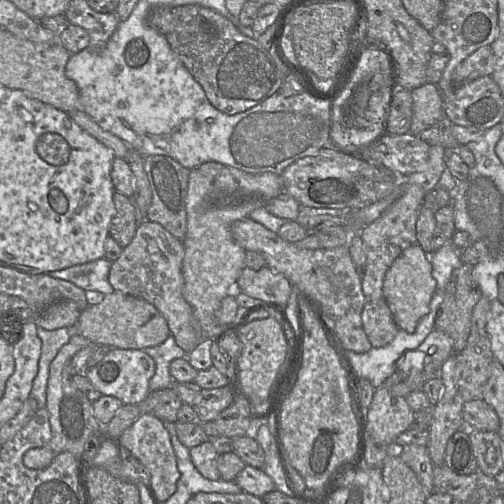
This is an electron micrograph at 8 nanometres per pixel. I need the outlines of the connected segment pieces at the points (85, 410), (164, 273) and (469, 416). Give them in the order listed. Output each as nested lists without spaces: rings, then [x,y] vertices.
[[[73,334],[52,360],[46,391],[46,409],[49,413],[52,438],[44,447],[30,449],[24,454],[23,464],[26,467],[46,468],[58,454],[70,452],[78,458],[79,465],[85,470],[96,451],[107,444],[107,433],[93,414],[92,402],[73,384],[69,375],[69,361],[77,352],[90,344],[90,341],[81,335]]]
[[[141,221],[131,242],[112,262],[108,280],[115,291],[136,296],[155,306],[167,321],[171,335],[185,352],[193,351],[203,340],[202,331],[193,309],[184,299],[182,262],[183,242],[157,222]]]
[[[482,398],[466,402],[462,409],[462,419],[468,431],[498,432],[500,421],[496,411]]]

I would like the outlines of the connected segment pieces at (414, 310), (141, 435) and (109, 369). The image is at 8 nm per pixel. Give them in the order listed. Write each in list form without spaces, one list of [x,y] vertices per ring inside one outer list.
[[[415,243],[405,249],[385,274],[383,294],[398,328],[414,333],[419,321],[429,313],[436,280],[432,275],[430,256]]]
[[[141,414],[137,420],[119,437],[120,450],[129,450],[148,470],[150,475],[149,489],[156,499],[163,503],[176,491],[180,477],[177,460],[171,443],[170,435],[163,422],[151,414]]]
[[[115,348],[90,368],[85,377],[102,395],[114,396],[123,404],[138,405],[150,392],[149,381],[155,374],[155,367],[153,358],[142,350]]]

